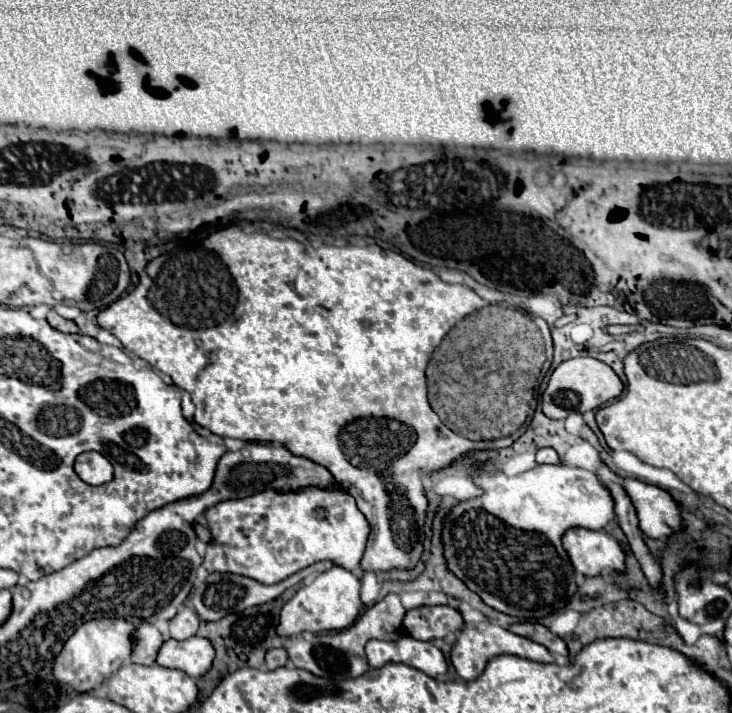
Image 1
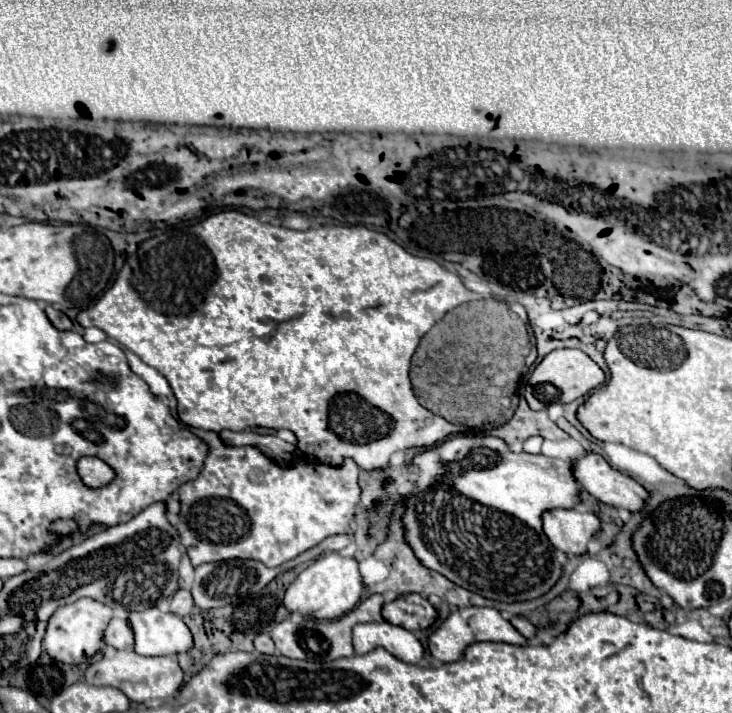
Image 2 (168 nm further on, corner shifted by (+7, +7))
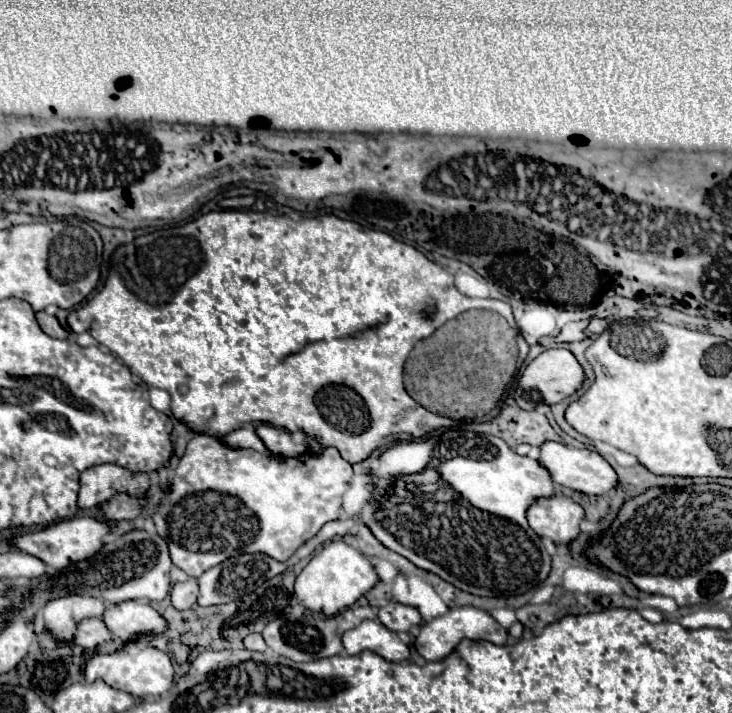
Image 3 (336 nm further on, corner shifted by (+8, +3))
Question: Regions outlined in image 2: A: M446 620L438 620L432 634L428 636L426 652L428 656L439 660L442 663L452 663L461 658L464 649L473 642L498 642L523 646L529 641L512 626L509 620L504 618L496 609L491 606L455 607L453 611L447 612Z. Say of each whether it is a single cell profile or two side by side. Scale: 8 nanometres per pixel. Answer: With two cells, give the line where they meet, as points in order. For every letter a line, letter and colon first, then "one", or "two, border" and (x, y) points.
A: one

